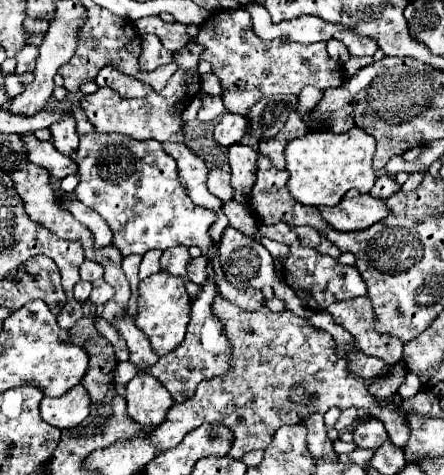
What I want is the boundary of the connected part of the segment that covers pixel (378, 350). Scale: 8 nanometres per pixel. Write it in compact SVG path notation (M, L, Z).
M353 297L349 301L339 301L337 305L331 305L327 311L335 317L335 321L339 325L343 325L355 337L355 345L361 349L361 353L365 353L369 357L377 357L377 359L389 361L389 365L393 365L393 363L397 363L401 359L403 343L399 339L395 339L395 337L379 335L373 329L373 325L375 325L375 313L373 313L373 307L371 307L369 297Z

